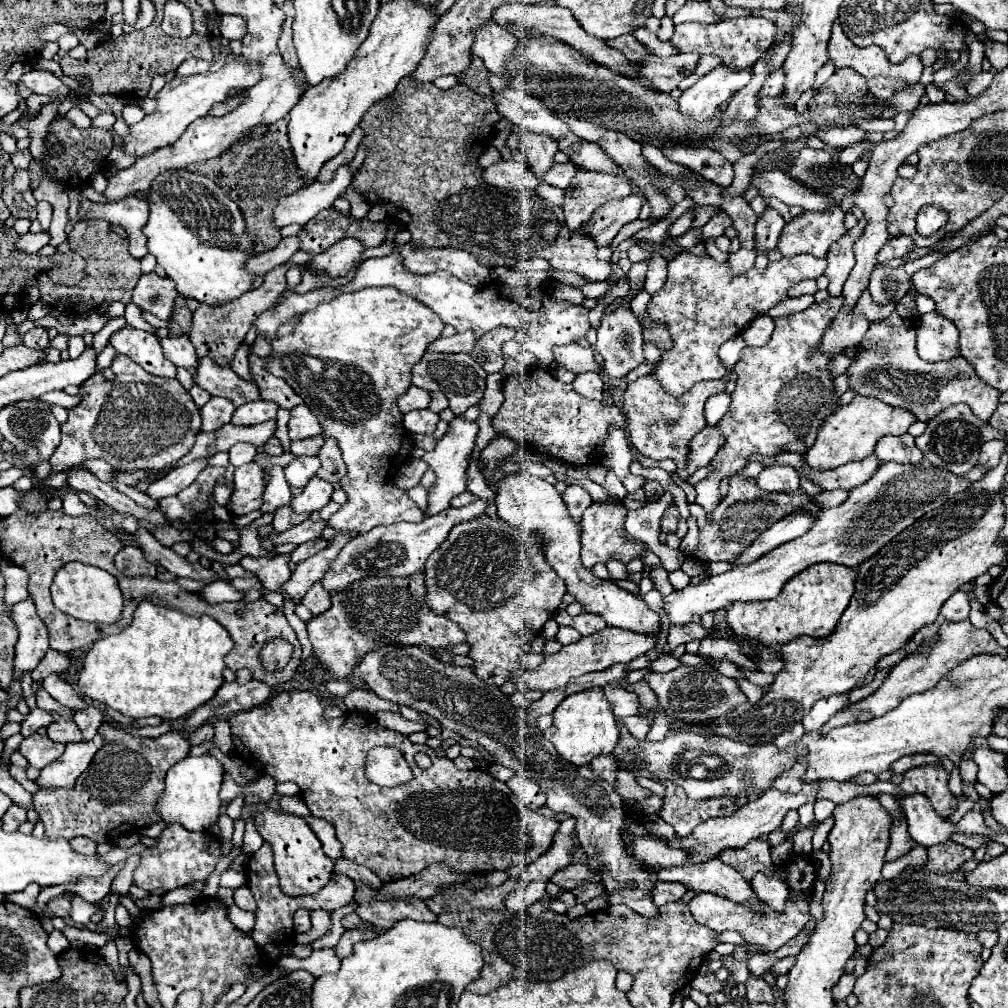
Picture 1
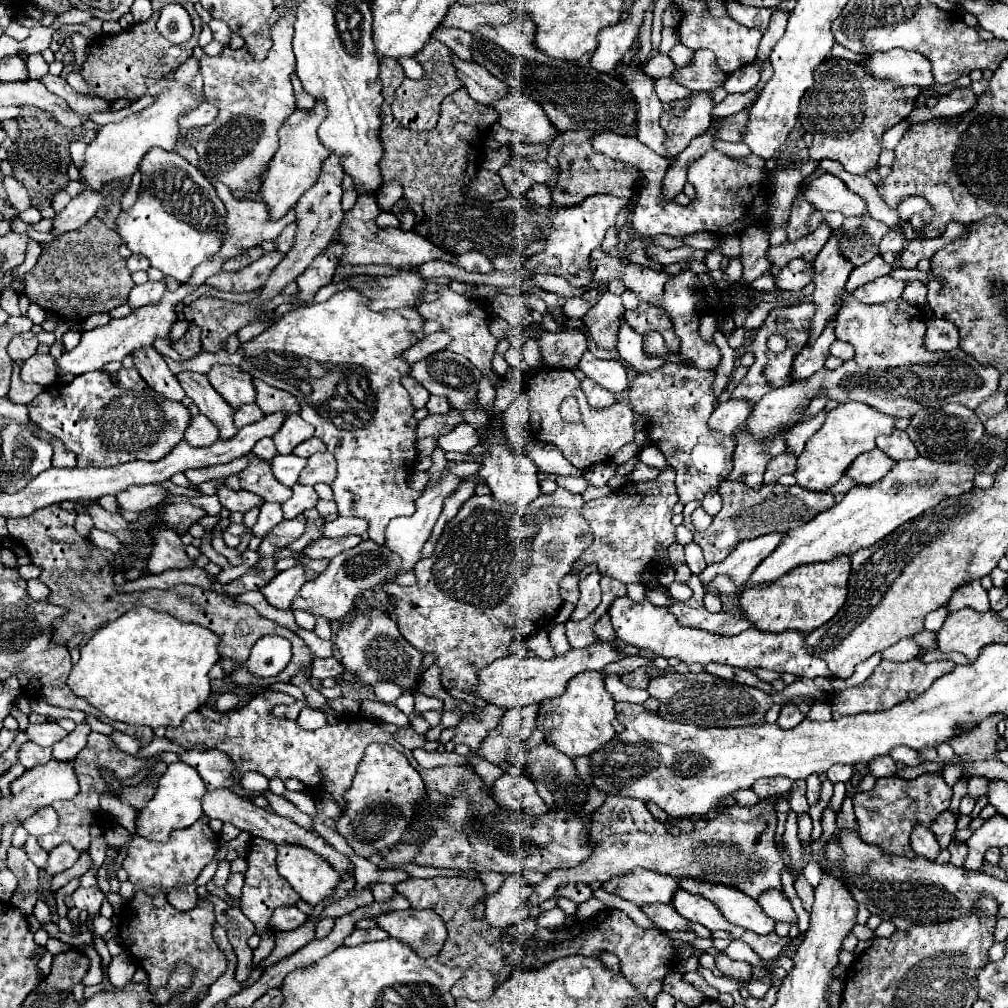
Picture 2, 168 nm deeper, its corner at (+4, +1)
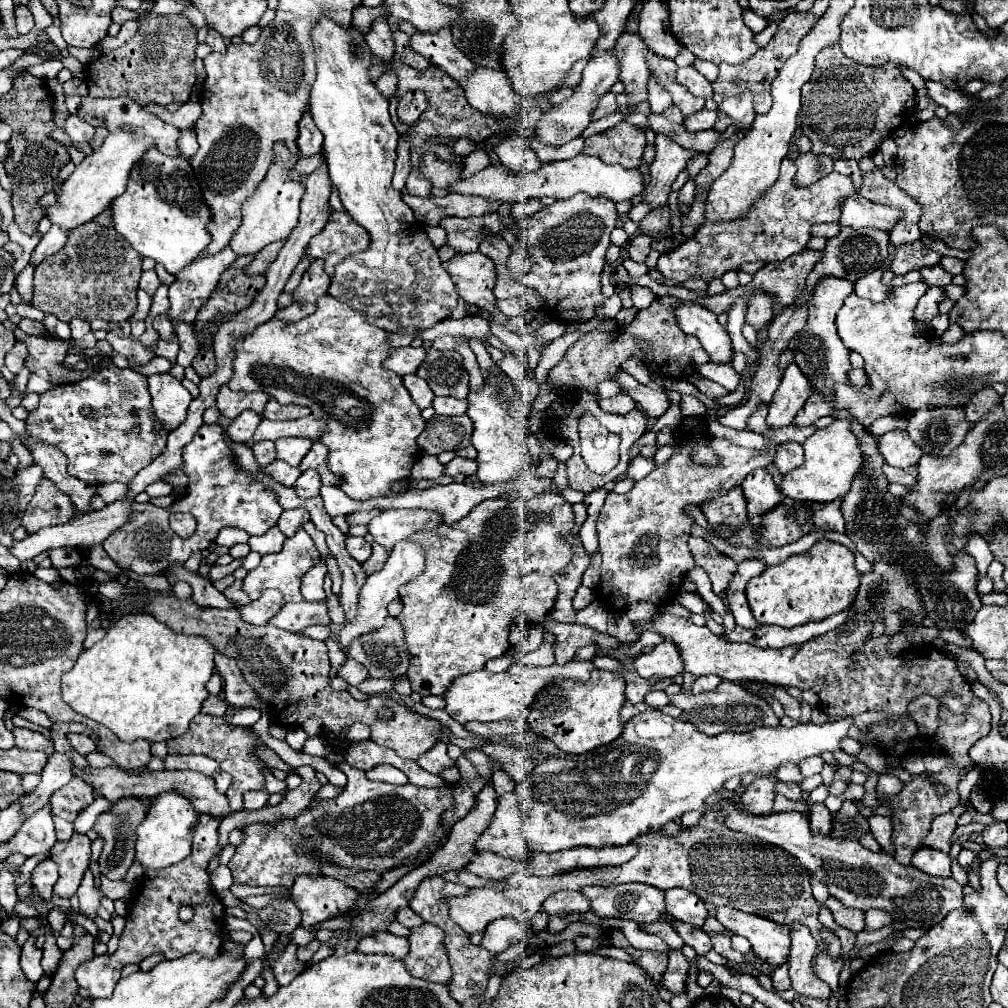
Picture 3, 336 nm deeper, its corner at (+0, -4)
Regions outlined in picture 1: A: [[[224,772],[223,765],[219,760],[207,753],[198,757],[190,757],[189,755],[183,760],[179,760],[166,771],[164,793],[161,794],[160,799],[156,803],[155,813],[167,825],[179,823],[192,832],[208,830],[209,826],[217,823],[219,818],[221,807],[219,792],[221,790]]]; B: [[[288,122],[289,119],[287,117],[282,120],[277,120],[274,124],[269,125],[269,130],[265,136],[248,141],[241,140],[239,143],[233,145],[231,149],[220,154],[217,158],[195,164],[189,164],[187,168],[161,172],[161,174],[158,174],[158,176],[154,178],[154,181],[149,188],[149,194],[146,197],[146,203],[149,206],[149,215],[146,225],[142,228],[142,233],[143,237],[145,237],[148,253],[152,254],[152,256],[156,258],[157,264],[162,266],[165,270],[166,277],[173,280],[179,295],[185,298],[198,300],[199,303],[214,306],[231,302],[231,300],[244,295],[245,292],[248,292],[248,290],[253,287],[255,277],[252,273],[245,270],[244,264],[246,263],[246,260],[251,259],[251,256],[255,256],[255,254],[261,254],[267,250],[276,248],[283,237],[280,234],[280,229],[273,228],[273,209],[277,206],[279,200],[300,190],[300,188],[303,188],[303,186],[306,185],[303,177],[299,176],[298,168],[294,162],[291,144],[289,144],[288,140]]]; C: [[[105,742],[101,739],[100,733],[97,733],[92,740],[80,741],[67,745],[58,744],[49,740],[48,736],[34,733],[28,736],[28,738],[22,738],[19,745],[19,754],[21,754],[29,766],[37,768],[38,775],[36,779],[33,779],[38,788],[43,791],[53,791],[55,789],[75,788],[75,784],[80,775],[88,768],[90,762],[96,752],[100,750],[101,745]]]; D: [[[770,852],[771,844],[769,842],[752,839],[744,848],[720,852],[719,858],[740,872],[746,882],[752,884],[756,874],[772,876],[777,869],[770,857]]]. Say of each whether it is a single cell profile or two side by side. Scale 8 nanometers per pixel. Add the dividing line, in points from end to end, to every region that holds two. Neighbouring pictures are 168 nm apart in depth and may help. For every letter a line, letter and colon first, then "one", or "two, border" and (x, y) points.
A: one
B: two, border (186, 168), (214, 180), (237, 205), (243, 218), (244, 230), (255, 253)
C: two, border (65, 745), (61, 754), (38, 772)
D: one

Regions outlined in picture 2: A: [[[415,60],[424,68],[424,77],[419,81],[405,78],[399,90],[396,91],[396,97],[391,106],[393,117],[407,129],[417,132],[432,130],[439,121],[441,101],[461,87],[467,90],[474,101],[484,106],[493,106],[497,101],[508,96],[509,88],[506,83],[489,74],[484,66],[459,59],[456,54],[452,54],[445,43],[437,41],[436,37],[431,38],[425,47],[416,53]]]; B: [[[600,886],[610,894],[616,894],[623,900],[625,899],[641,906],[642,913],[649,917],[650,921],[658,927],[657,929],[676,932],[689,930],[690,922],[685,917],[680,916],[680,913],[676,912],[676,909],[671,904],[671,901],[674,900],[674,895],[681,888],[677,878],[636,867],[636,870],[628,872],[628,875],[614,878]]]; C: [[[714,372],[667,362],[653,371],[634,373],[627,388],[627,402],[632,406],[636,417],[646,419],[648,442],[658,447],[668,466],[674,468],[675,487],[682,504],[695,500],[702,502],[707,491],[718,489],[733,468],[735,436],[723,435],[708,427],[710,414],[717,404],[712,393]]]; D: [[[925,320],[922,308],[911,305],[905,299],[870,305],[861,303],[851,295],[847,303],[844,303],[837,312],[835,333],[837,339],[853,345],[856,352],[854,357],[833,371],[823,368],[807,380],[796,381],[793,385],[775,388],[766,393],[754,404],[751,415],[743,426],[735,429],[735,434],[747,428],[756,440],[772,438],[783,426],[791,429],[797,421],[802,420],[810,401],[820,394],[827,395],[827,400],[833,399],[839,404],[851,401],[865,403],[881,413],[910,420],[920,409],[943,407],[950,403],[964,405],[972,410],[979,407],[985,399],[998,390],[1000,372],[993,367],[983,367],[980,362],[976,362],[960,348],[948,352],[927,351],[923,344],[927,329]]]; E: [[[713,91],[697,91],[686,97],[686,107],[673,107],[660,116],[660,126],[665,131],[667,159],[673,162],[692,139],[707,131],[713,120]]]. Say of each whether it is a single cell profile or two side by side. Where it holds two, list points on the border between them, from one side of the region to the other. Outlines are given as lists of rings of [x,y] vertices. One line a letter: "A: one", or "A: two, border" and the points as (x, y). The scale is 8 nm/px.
A: two, border (453, 54), (452, 62), (455, 72), (463, 86)
B: two, border (670, 904), (647, 903), (641, 906)
C: one
D: one
E: one

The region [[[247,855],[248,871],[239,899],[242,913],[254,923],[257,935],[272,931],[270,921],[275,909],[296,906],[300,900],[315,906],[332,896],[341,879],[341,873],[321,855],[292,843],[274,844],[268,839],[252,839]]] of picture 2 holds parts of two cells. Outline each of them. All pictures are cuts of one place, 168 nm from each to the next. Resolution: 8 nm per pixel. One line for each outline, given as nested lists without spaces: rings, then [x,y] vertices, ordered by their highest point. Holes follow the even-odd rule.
[[[252,839],[250,850],[248,852],[248,871],[245,872],[245,880],[240,895],[241,910],[252,923],[254,923],[255,933],[262,935],[271,930],[271,917],[273,911],[280,907],[296,906],[301,900],[296,891],[291,889],[288,881],[278,874],[276,866],[276,844],[268,839]]]
[[[292,843],[276,844],[278,874],[288,881],[301,900],[315,906],[332,896],[341,879],[334,867],[321,855]]]

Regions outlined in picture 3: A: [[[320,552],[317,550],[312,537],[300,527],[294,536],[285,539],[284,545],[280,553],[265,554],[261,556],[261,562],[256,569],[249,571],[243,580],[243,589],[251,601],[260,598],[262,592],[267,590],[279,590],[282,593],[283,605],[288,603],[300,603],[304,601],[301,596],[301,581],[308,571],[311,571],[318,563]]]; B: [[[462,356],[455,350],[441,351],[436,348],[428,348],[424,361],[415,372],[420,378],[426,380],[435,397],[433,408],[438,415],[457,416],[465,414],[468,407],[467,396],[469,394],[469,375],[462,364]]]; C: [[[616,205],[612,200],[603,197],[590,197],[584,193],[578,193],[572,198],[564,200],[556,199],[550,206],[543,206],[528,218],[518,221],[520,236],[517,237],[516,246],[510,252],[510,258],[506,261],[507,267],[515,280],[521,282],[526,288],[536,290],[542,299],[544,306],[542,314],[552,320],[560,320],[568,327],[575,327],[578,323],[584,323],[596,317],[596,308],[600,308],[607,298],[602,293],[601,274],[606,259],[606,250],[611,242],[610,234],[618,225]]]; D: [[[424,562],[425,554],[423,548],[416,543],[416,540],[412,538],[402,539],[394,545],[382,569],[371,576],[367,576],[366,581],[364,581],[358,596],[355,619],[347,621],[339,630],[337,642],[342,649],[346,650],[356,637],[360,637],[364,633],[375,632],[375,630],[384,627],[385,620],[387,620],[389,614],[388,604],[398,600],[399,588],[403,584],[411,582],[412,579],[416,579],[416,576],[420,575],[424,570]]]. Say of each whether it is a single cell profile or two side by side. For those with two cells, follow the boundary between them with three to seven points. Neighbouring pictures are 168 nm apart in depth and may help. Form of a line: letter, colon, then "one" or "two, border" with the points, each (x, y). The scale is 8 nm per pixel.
A: one
B: two, border (435, 397), (452, 396), (466, 399)
C: one
D: one

